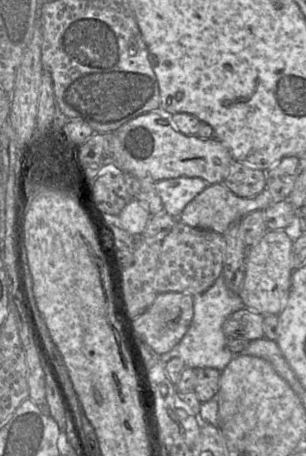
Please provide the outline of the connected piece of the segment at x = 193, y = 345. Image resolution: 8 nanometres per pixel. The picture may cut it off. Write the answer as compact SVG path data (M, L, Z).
M223 275L205 292L194 295L194 315L190 327L181 341L169 352L160 355L160 360L167 363L173 358L181 358L186 367L194 370L199 368L214 368L220 372L235 356L228 345L228 338L223 332L223 323L236 310L243 307L238 294L233 293L226 286Z

